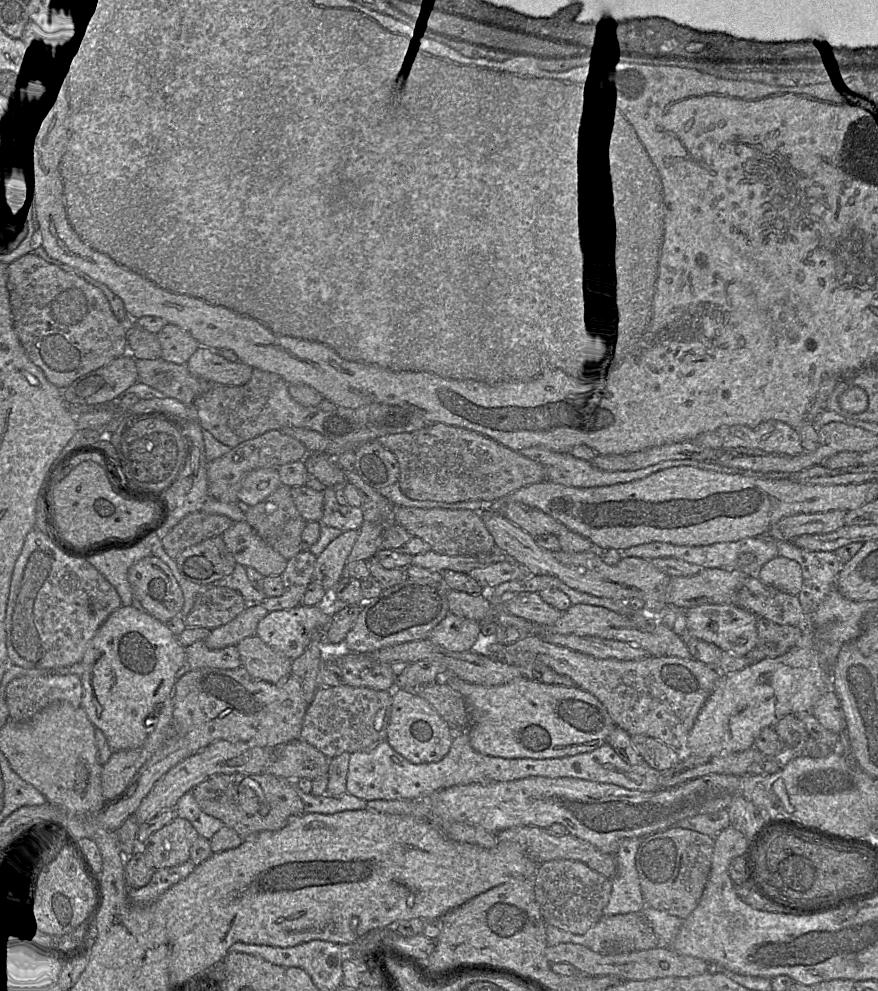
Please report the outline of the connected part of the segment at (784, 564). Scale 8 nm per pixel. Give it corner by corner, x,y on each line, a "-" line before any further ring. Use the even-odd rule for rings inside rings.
780,555
761,568
758,578
764,584
794,596
799,595
802,586
800,565

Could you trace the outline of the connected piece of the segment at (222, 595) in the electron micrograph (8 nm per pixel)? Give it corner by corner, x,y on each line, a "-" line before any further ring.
225,586
211,587
197,596
193,608
185,617
186,626
215,629
234,619
245,608
245,600
238,591

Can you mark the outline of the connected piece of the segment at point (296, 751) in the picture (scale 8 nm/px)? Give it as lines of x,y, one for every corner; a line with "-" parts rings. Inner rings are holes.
295,740
275,749
275,760
266,773
283,780
314,780
328,775
330,759
312,745

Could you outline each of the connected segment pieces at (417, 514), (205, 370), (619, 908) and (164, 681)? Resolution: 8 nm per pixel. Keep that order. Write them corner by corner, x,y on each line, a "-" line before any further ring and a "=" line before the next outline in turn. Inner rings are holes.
405,506
394,508
397,525
404,527
414,537
428,543
431,551
448,556
474,557
496,551
494,538
486,528
479,512
471,510
422,509
=
199,346
186,363
194,376
213,383
240,386
247,383
253,368
241,361
232,362
214,350
=
641,838
625,839
616,852
617,872
611,880
612,890
603,916
641,912
646,906
636,869
636,853
=
122,605
113,613
111,613
106,621
98,629
83,655
81,665
81,707
84,709
88,719
94,725
95,729
98,729
103,733
111,751
118,752
122,750
138,748
144,743
148,734
145,728
145,720
157,709
161,703
163,703
168,698
171,698
174,685
176,683
176,673
183,665
185,665
185,647
179,643
178,637
171,632
171,630
166,625
166,622
161,622
150,615
148,612
141,612
133,606

